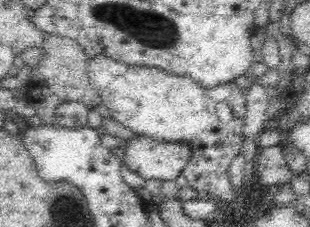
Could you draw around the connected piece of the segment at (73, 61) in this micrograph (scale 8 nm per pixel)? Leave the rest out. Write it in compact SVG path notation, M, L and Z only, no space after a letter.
M44 33L40 48L43 54L40 62L32 66L26 86L29 89L28 102L43 125L55 124L56 108L64 102L80 102L90 108L101 104L102 100L88 79L88 54L75 40Z

